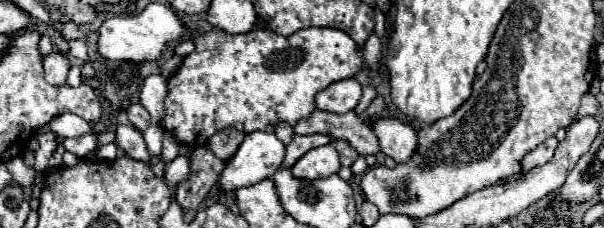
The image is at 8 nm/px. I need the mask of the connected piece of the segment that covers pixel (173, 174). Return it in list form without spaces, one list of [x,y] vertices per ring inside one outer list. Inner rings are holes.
[[[179,155],[169,167],[167,167],[167,173],[165,173],[165,179],[171,181],[171,183],[181,183],[181,181],[187,181],[191,175],[191,159],[187,155]]]

